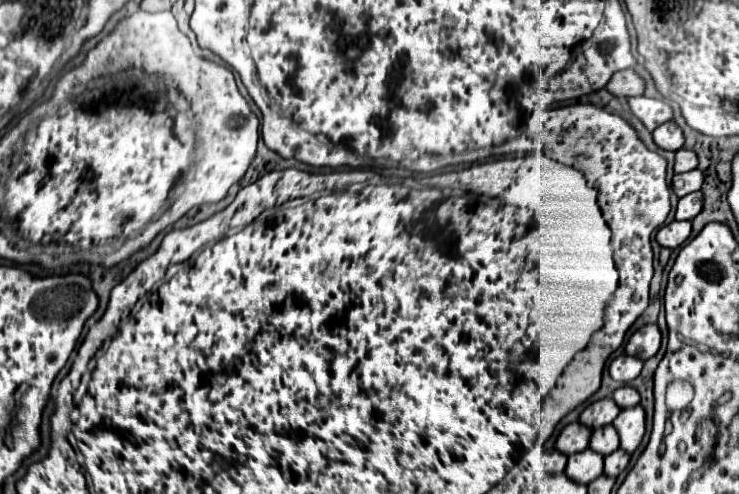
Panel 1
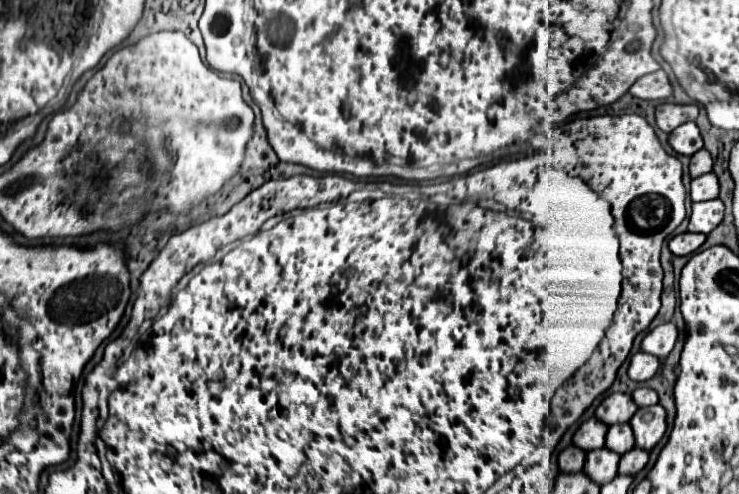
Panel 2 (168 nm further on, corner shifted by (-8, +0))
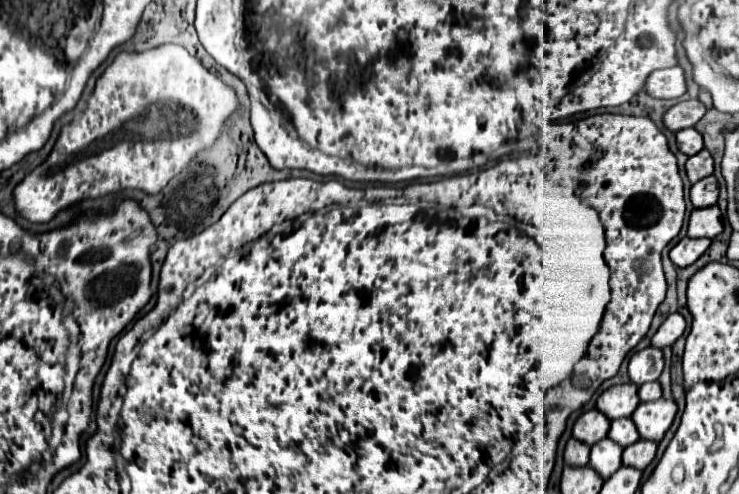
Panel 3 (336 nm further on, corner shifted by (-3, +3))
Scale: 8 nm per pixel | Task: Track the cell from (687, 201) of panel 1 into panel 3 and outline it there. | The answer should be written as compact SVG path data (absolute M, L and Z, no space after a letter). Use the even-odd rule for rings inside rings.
M717 206L695 208L689 216L687 234L691 238L715 238L723 230L721 212Z

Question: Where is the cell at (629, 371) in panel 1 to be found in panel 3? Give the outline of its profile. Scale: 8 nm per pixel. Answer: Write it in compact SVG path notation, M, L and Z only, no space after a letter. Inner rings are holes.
M643 348L629 358L629 378L637 386L653 382L663 370L663 354L657 348Z

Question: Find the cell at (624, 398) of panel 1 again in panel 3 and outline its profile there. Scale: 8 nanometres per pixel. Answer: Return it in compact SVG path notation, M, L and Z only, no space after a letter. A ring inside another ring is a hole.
M647 382L647 384L639 386L639 398L641 398L641 402L651 402L651 400L661 398L659 382Z

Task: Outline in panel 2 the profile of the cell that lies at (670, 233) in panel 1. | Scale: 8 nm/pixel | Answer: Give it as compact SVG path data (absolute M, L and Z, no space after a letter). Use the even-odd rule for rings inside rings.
M682 233L670 239L670 251L678 257L682 255L690 255L694 251L698 251L698 247L706 241L706 235L702 233Z

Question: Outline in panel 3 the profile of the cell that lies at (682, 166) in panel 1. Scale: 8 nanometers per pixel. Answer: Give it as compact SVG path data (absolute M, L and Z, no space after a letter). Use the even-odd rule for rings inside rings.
M703 148L701 152L697 152L695 156L691 156L691 158L687 160L685 168L687 168L687 176L689 176L691 184L695 184L697 180L713 174L713 158L711 158L711 154Z

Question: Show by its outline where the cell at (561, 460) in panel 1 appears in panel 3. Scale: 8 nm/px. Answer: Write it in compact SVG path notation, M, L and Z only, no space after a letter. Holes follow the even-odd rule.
M571 438L563 452L565 466L585 466L589 462L589 446Z

